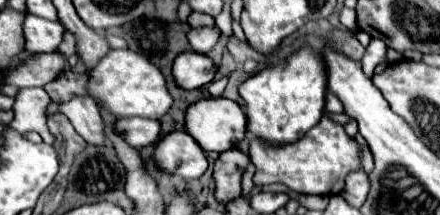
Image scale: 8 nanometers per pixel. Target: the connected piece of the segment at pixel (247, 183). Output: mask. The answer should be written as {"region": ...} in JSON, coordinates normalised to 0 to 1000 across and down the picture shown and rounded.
{"region":[[[568,758],[561,777],[561,786],[555,800],[552,833],[550,833],[550,916],[564,916],[568,893],[573,888],[577,870],[575,847],[575,814],[580,805],[580,777],[573,758]]]}

